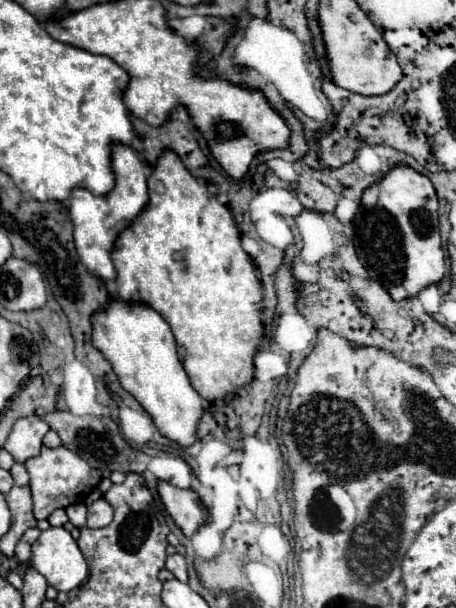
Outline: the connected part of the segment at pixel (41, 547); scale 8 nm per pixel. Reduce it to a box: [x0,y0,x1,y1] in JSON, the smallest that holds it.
[30,528,88,592]

